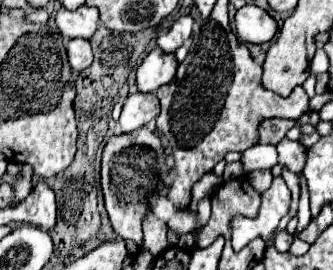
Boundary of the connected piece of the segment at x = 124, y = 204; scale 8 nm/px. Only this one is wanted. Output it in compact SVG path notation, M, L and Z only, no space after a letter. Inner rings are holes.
M143 126L131 133L110 137L102 153L102 191L108 217L120 237L132 239L138 245L142 243L142 219L146 217L146 213L150 213L150 197L160 193L164 185L158 173L160 145L162 139L158 132ZM124 139L130 145L126 145ZM149 143L152 143L152 147L148 147Z

